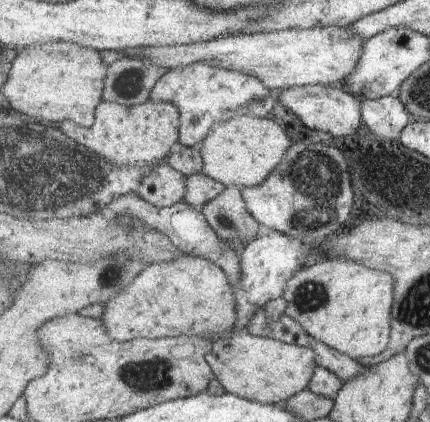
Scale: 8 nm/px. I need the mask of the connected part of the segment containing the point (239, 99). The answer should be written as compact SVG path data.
M199 62L199 64L167 71L165 76L157 81L150 98L154 102L171 102L179 108L182 123L178 142L183 147L193 148L201 146L215 124L245 114L259 117L274 114L275 102L279 102L277 95L255 76L233 72L233 70L223 70L205 62Z

